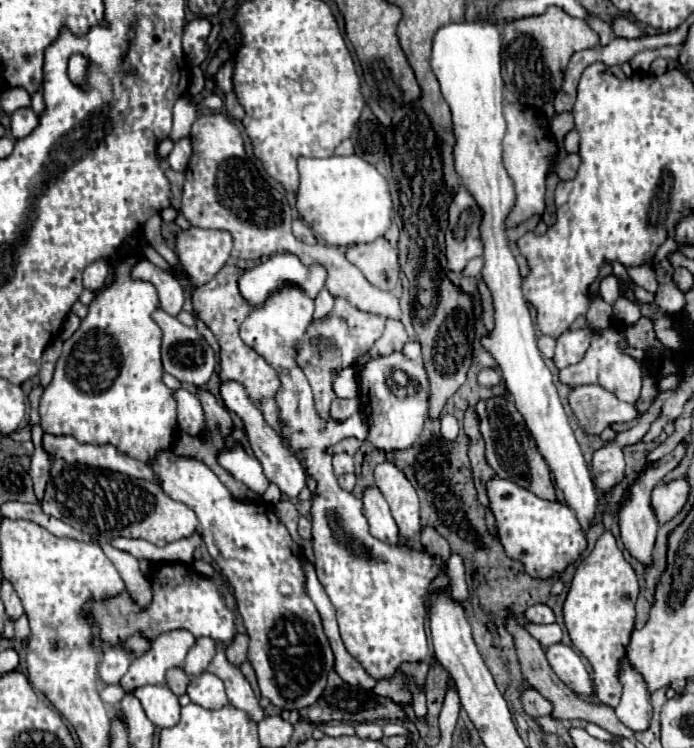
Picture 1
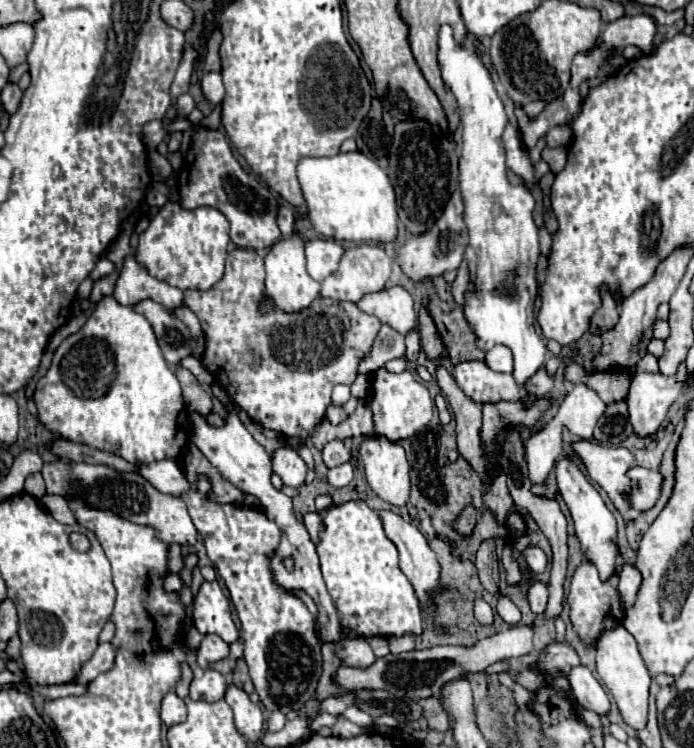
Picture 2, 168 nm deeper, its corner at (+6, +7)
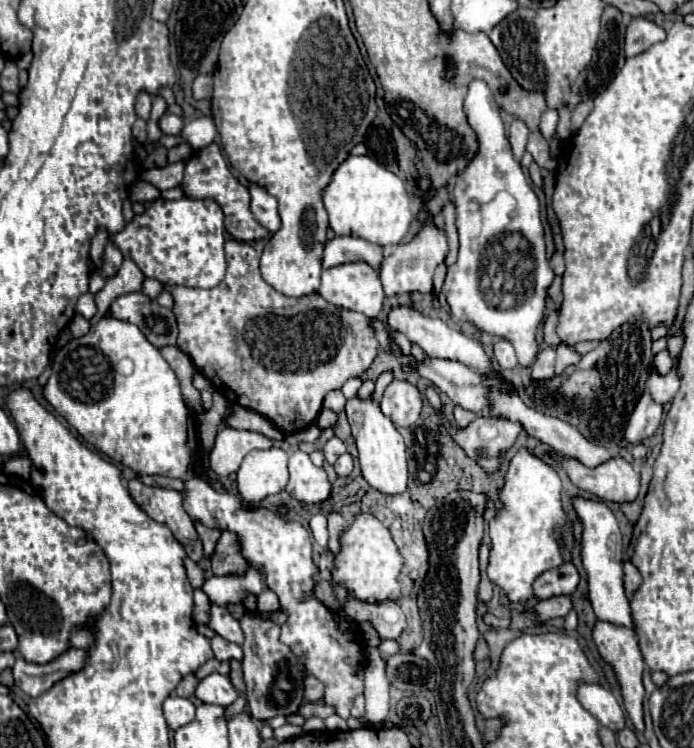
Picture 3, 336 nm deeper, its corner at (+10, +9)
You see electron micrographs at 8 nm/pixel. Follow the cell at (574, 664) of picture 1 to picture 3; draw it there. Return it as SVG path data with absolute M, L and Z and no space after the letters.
M578 684L578 700L580 704L600 720L602 726L618 732L624 728L624 712L615 696L604 685Z

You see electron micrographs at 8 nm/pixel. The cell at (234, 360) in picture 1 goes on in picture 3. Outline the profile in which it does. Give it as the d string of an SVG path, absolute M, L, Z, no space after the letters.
M228 240L224 250L228 270L218 286L210 290L174 286L170 290L174 298L174 316L180 328L178 348L192 358L198 372L206 374L214 390L226 400L262 414L284 436L302 432L318 418L326 392L342 388L346 380L362 376L370 368L380 346L374 318L338 308L320 294L286 298L264 282L258 268L260 256L250 244Z

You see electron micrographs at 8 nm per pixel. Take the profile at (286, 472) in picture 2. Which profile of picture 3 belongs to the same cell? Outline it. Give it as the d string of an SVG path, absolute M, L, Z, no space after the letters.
M296 450L290 454L288 472L290 480L286 484L286 490L292 498L306 504L318 504L328 498L330 482L326 478L326 472L324 468L316 468L306 452Z

